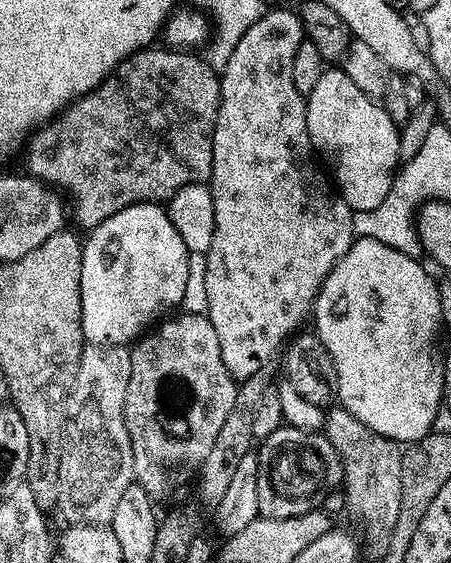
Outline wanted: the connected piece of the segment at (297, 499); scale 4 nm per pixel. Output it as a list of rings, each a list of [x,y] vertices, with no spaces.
[[[282,426],[278,430],[274,430],[274,434],[270,434],[265,440],[259,441],[258,451],[255,455],[260,516],[294,518],[298,514],[306,514],[319,509],[330,489],[339,489],[344,479],[344,467],[340,459],[336,457],[334,446],[330,446],[330,442],[320,432],[307,432]]]

